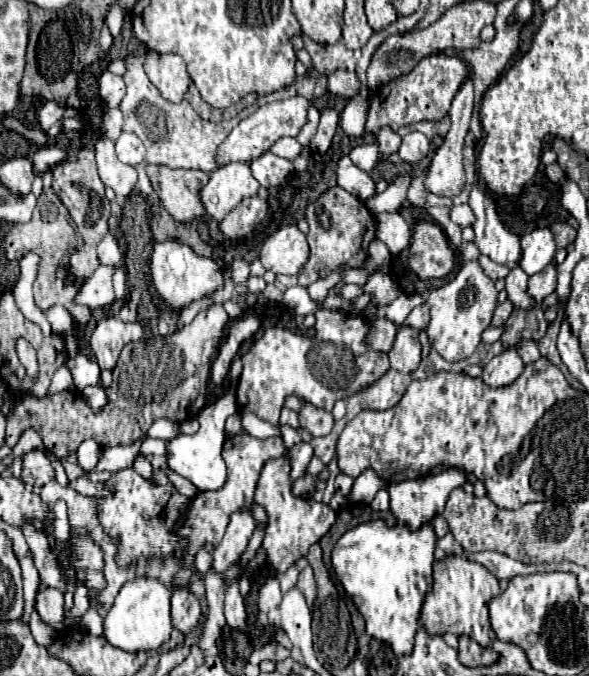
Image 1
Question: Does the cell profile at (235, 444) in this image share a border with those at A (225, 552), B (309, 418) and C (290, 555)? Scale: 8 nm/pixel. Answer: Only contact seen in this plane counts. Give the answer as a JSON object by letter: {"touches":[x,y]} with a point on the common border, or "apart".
{"A":{"touches":[228,524]},"B":"apart","C":{"touches":[260,475]}}

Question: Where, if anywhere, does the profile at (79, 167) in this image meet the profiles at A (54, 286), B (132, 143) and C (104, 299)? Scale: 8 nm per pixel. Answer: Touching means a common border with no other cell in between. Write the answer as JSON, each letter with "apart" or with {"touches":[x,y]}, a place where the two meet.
{"A":{"touches":[73,221]},"B":"apart","C":{"touches":[92,274]}}

